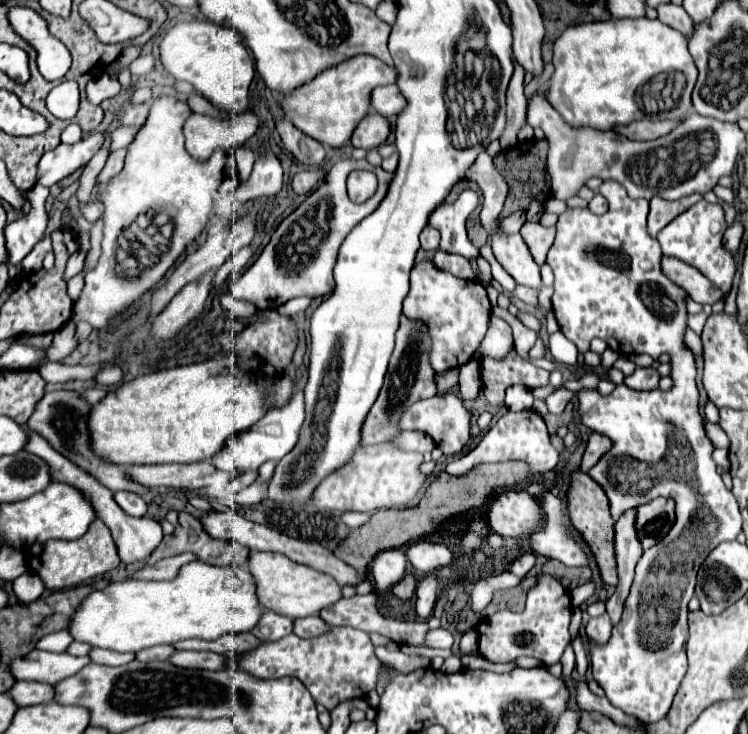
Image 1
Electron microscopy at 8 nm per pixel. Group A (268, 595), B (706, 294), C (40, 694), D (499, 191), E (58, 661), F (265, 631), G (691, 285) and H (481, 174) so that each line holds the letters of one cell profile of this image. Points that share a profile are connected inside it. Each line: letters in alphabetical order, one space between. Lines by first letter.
A
B G
C
D H
E
F

